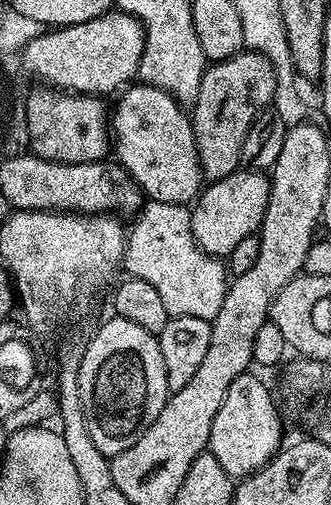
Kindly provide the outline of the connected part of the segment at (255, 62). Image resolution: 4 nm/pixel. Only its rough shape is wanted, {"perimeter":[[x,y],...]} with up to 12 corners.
{"perimeter":[[242,50],[210,63],[191,119],[206,181],[242,167],[275,70]]}

